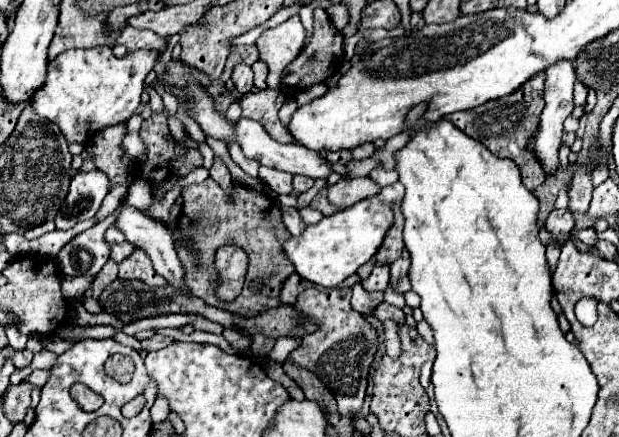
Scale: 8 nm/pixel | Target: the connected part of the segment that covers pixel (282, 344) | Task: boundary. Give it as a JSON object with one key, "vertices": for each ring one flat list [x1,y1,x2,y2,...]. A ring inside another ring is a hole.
{"vertices":[[279,337,276,339,273,349,269,354,267,354,267,357,274,360,275,362,281,362,283,363,289,353,299,347,301,343,301,338,296,338,296,345,291,345,292,339,290,337]]}

